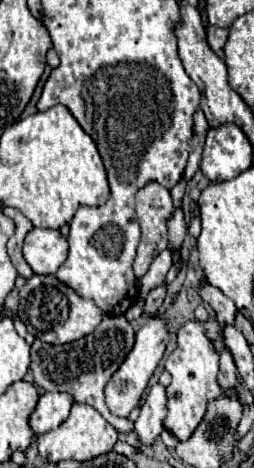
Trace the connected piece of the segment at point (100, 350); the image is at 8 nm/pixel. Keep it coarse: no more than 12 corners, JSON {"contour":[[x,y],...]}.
{"contour":[[104,316],[70,344],[34,340],[36,384],[72,392],[120,434],[134,422],[112,416],[104,388],[134,346],[126,316]]}

